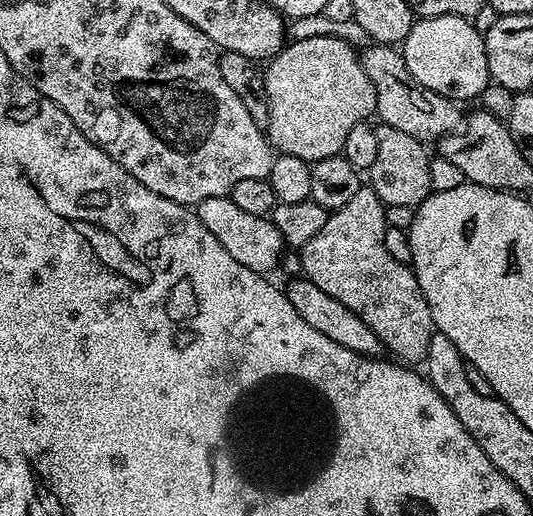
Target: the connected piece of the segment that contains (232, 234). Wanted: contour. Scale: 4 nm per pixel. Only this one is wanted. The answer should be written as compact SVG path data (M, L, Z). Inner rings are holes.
M228 195L210 197L195 204L194 210L202 225L206 225L210 233L214 233L214 238L222 244L222 249L226 249L226 253L230 253L230 257L234 257L238 265L246 265L246 269L265 277L271 276L271 271L281 266L286 254L286 244L269 216L254 217L254 213L238 209L238 205L234 205Z

